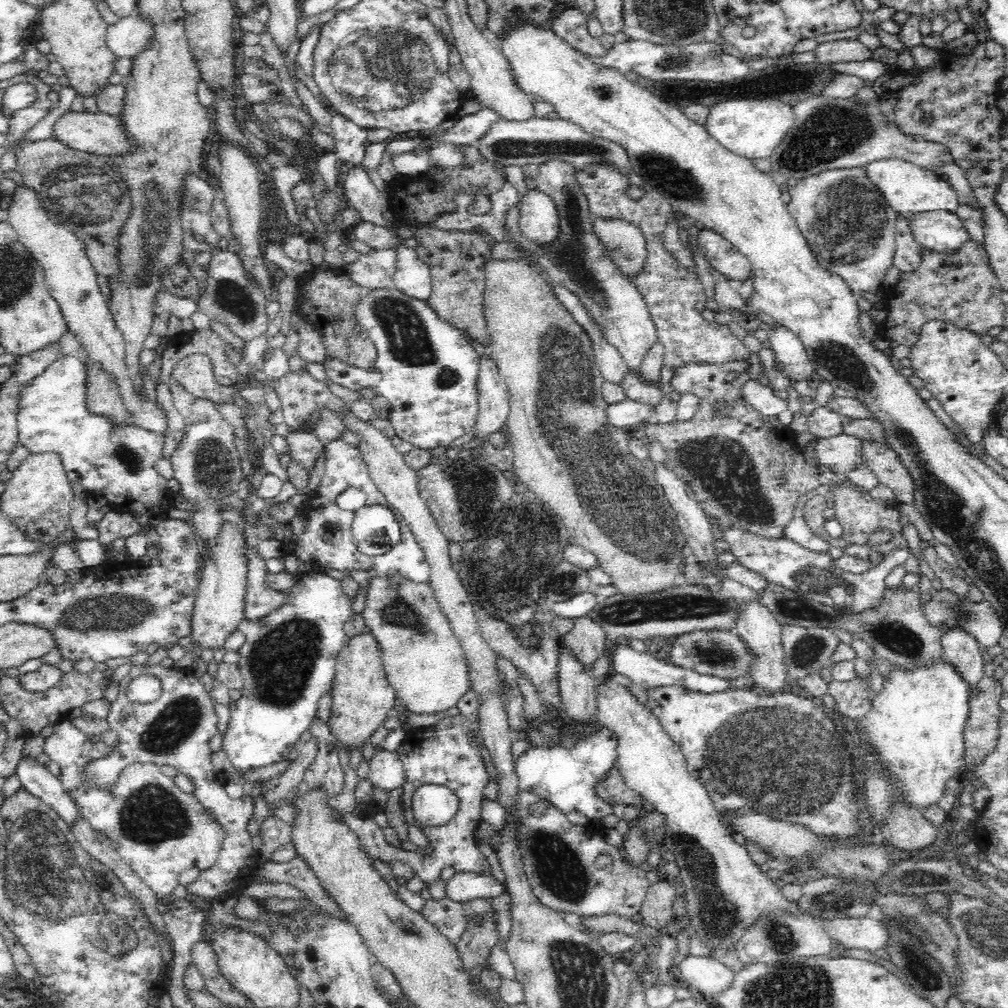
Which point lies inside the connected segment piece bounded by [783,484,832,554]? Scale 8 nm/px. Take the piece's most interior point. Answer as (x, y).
(797, 530)

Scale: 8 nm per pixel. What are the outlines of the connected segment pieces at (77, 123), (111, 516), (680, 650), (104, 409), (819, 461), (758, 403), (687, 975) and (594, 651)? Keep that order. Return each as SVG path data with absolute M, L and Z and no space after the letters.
M102 111L97 112L66 112L62 114L52 130L52 134L56 140L66 143L72 149L78 149L92 154L99 154L105 158L114 156L126 156L136 152L136 141L134 137L128 133L126 125L122 123L120 116L112 116Z
M110 509L99 521L97 529L98 542L105 549L110 548L110 544L113 544L117 538L126 538L128 535L138 532L141 525L134 519L133 515L123 512L116 513Z
M718 627L715 629L698 629L671 637L671 646L665 661L672 666L678 666L695 673L715 676L722 680L734 680L742 683L753 672L752 666L757 662L758 655L751 651L748 643L734 633L733 629Z
M90 367L87 372L86 399L90 412L109 415L117 424L131 422L118 393L118 386L110 376L100 367Z
M848 432L817 439L814 441L816 462L813 466L824 466L837 475L846 476L848 472L861 466L860 446L862 440Z
M748 380L738 393L765 417L778 418L781 412L787 411L787 400L778 398L770 386L764 386L754 380Z
M689 954L679 965L686 986L700 990L696 994L720 995L730 990L734 983L735 972L713 956Z
M590 615L573 618L574 624L561 642L590 670L591 664L606 653L606 631Z

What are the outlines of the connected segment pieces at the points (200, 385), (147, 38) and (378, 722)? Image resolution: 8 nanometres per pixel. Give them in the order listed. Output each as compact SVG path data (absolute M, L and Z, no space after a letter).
M202 354L186 356L174 366L172 375L190 394L205 396L215 405L222 402L234 403L234 396L239 392L236 386L220 385L214 381L212 363Z
M142 13L123 16L116 24L107 28L106 45L116 56L136 60L138 54L142 54L153 44L153 25L150 17Z
M370 630L347 639L336 659L332 684L332 716L327 726L340 739L340 748L364 746L372 734L384 723L387 712L397 698L394 687L388 682L382 665L382 650L376 635Z

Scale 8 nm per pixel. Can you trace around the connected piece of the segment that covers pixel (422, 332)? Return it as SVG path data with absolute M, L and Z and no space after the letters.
M392 286L390 289L386 287L363 289L363 295L360 300L356 302L354 310L352 310L352 322L351 332L356 335L360 334L360 332L364 332L364 334L366 334L366 336L368 336L374 343L377 357L375 358L372 367L362 368L338 361L334 354L327 355L324 362L324 368L326 368L326 373L328 374L330 381L345 386L351 391L359 391L362 390L362 388L372 388L377 395L386 398L388 403L392 406L392 413L389 415L388 422L391 422L392 428L399 438L402 438L402 440L408 442L415 448L422 448L424 450L432 450L440 446L450 448L450 444L454 442L454 440L461 438L464 435L472 434L474 426L477 424L476 420L479 412L478 382L480 354L478 354L472 345L470 345L466 334L462 333L460 329L456 329L450 322L446 322L446 319L443 319L441 315L433 309L433 306L430 306L430 303L427 300L408 296L408 294L404 293L402 289L398 289L396 286Z

